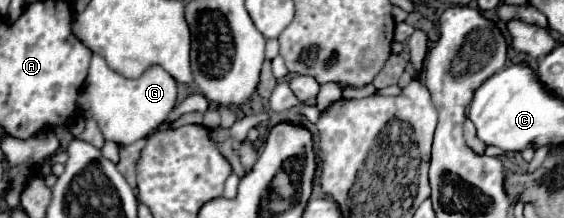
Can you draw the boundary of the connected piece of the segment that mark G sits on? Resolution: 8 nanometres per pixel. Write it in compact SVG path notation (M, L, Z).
M93 54L89 74L81 88L81 96L77 98L77 106L83 110L83 116L93 118L99 124L103 138L117 144L133 144L135 140L147 136L167 118L175 104L177 80L161 66L149 66L139 78L131 80L111 70L99 54Z

